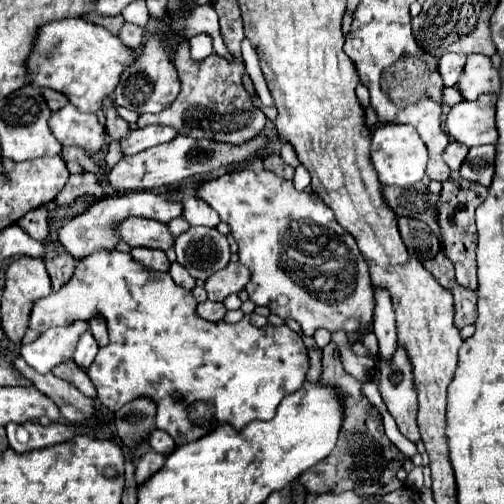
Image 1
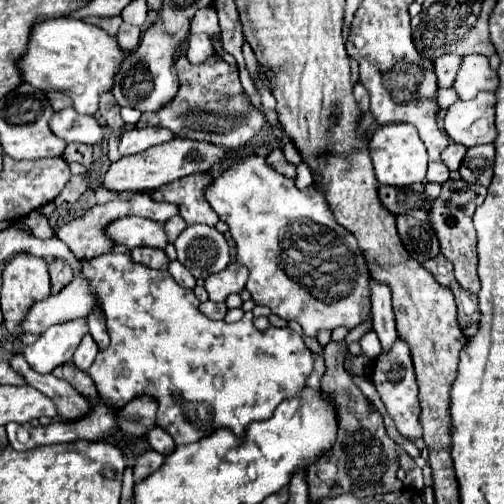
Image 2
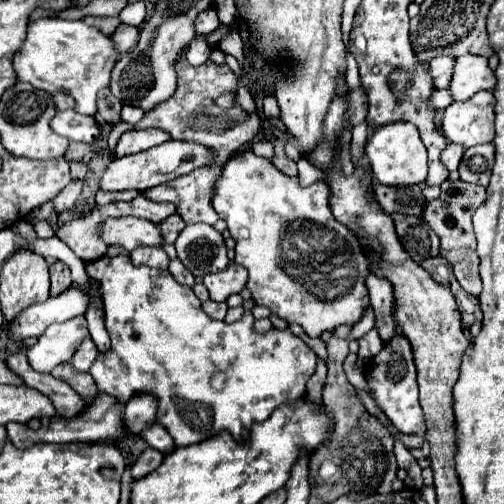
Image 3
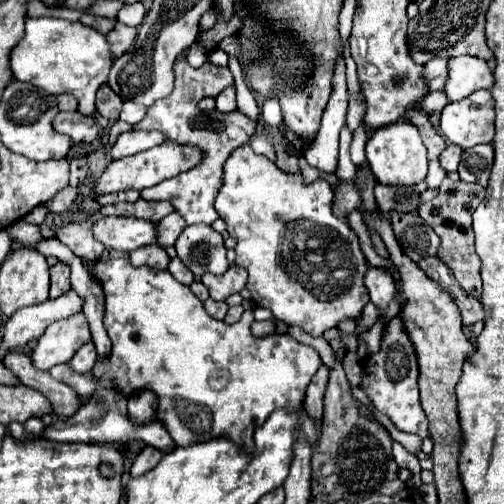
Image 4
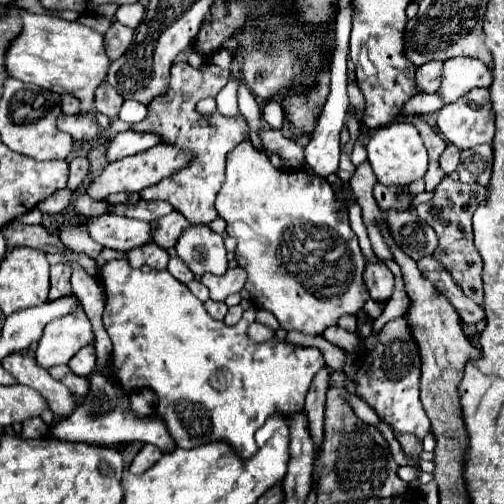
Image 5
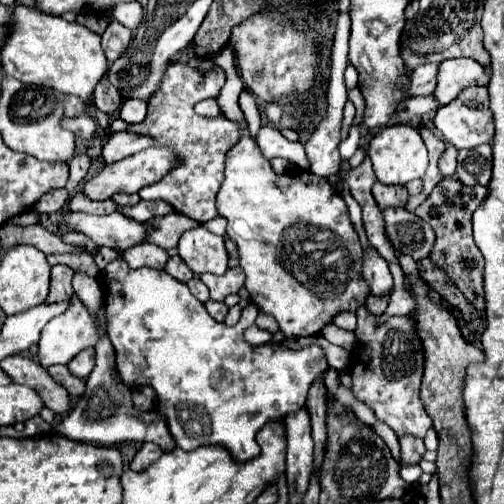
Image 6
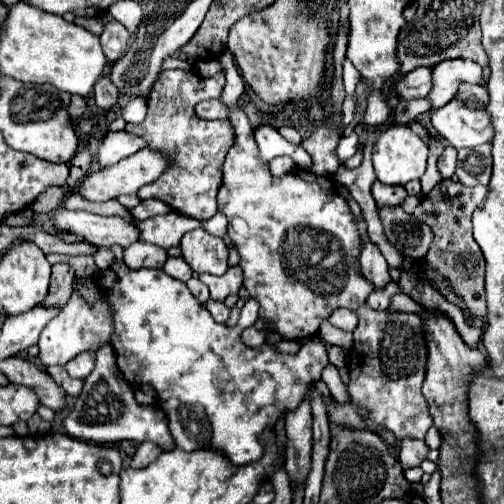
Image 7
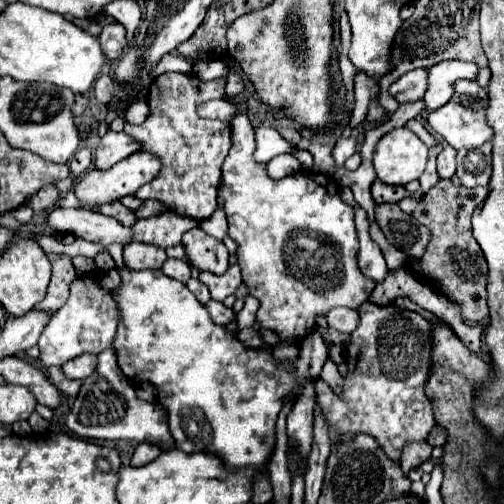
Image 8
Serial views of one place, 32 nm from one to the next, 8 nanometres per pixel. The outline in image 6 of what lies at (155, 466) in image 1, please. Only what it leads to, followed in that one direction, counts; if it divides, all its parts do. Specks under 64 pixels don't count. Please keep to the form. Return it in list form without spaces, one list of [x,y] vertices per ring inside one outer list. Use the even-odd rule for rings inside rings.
[[[144,444],[144,446],[138,450],[138,454],[134,456],[134,460],[130,462],[130,470],[142,472],[142,470],[146,470],[152,462],[156,462],[160,456],[162,456],[162,450],[156,448],[156,444]]]

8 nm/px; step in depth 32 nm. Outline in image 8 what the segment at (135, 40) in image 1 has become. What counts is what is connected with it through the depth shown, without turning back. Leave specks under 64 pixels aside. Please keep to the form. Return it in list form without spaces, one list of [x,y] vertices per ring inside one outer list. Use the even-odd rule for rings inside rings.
[[[118,22],[106,24],[100,34],[100,44],[108,60],[116,60],[122,56],[122,50],[126,48],[126,28]]]

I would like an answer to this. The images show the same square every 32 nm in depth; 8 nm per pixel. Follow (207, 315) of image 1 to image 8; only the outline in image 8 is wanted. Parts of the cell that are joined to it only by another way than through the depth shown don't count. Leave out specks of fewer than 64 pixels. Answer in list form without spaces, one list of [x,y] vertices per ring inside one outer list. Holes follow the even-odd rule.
[[[210,300],[210,302],[206,304],[206,308],[208,308],[208,312],[210,312],[210,316],[212,316],[212,320],[214,320],[216,324],[228,324],[228,322],[232,320],[232,310],[226,308],[222,302]]]

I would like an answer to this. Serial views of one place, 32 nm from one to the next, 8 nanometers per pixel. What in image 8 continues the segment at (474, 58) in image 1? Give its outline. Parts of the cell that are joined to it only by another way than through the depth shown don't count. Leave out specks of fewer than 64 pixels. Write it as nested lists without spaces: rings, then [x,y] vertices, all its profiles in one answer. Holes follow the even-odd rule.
[[[446,60],[428,68],[428,92],[422,98],[426,110],[432,112],[444,106],[454,94],[456,80],[476,80],[478,72],[480,68],[476,64],[462,60]]]

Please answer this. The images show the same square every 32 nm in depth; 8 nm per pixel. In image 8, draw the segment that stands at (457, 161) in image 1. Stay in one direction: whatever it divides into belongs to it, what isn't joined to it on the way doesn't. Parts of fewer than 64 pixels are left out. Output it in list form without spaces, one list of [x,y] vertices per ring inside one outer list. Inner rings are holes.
[[[446,146],[438,156],[438,174],[440,178],[452,178],[456,172],[456,150]]]

